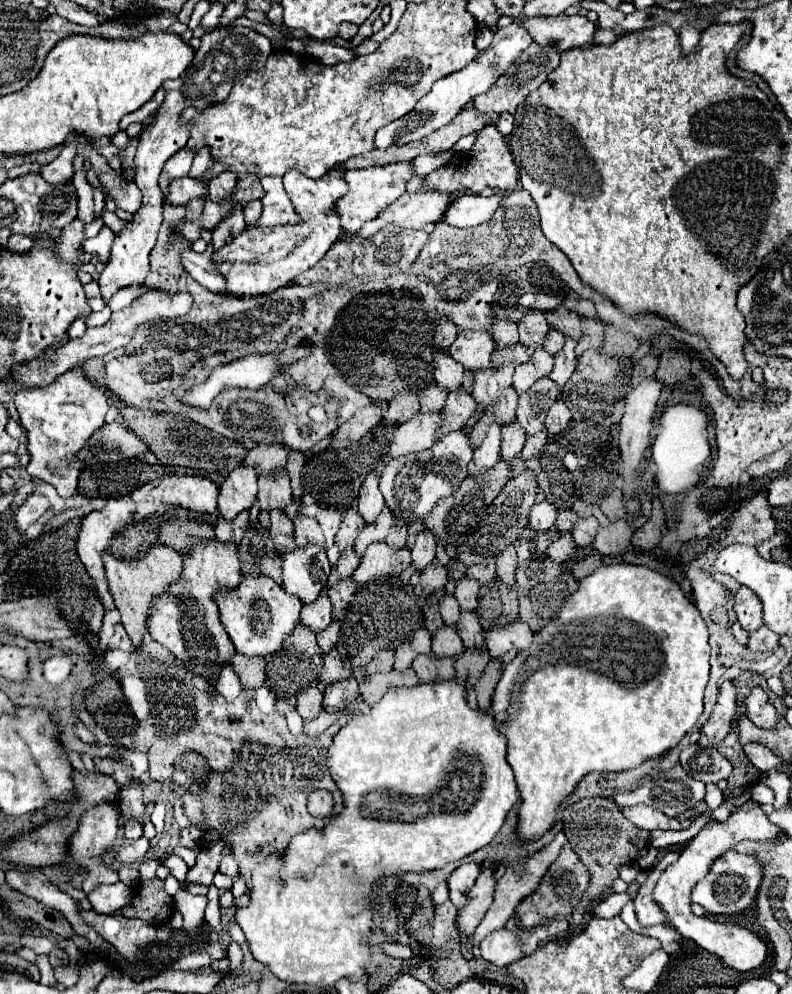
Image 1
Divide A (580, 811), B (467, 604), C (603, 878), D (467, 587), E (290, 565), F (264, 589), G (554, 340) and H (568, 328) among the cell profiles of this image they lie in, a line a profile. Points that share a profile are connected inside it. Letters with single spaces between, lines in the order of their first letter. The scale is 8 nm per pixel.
A C
B D
E
F
G
H

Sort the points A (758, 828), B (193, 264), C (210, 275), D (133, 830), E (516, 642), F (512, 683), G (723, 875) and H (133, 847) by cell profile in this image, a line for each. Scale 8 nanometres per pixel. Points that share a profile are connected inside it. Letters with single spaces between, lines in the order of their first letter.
A
B C
D
E
F
G
H

